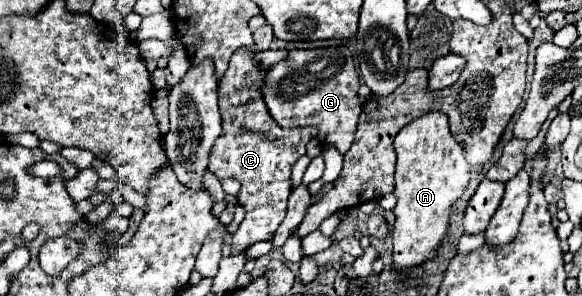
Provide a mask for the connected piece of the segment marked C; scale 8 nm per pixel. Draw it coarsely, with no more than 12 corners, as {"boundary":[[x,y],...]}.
{"boundary":[[246,103],[226,119],[208,169],[242,183],[246,217],[232,255],[270,241],[284,221],[292,165],[314,127],[244,129]]}

